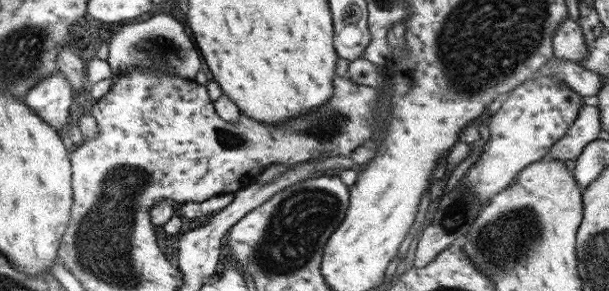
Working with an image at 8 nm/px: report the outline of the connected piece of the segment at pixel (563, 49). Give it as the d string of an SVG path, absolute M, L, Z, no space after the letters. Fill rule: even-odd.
M571 16L565 18L553 36L553 53L555 57L581 63L589 54L582 27Z

